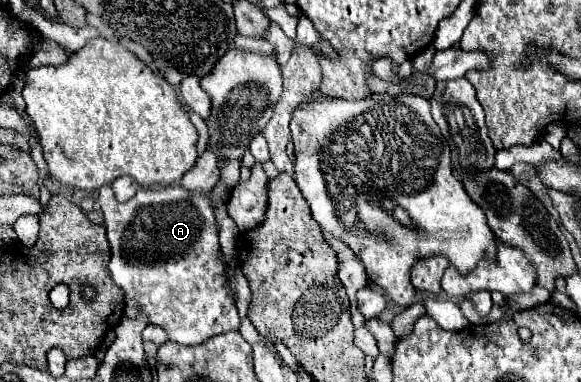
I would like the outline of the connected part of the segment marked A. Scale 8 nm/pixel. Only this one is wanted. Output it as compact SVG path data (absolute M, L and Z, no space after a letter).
M105 186L99 190L97 198L103 216L107 238L111 244L111 262L109 272L115 284L125 292L125 316L133 318L137 314L137 304L149 316L149 322L161 326L169 340L181 342L185 346L201 344L211 336L239 330L239 314L233 302L233 294L227 288L225 262L219 252L219 234L217 222L213 216L213 204L209 194L191 192L183 186L165 186L155 190L139 188L137 194L127 202L117 202L113 188Z

